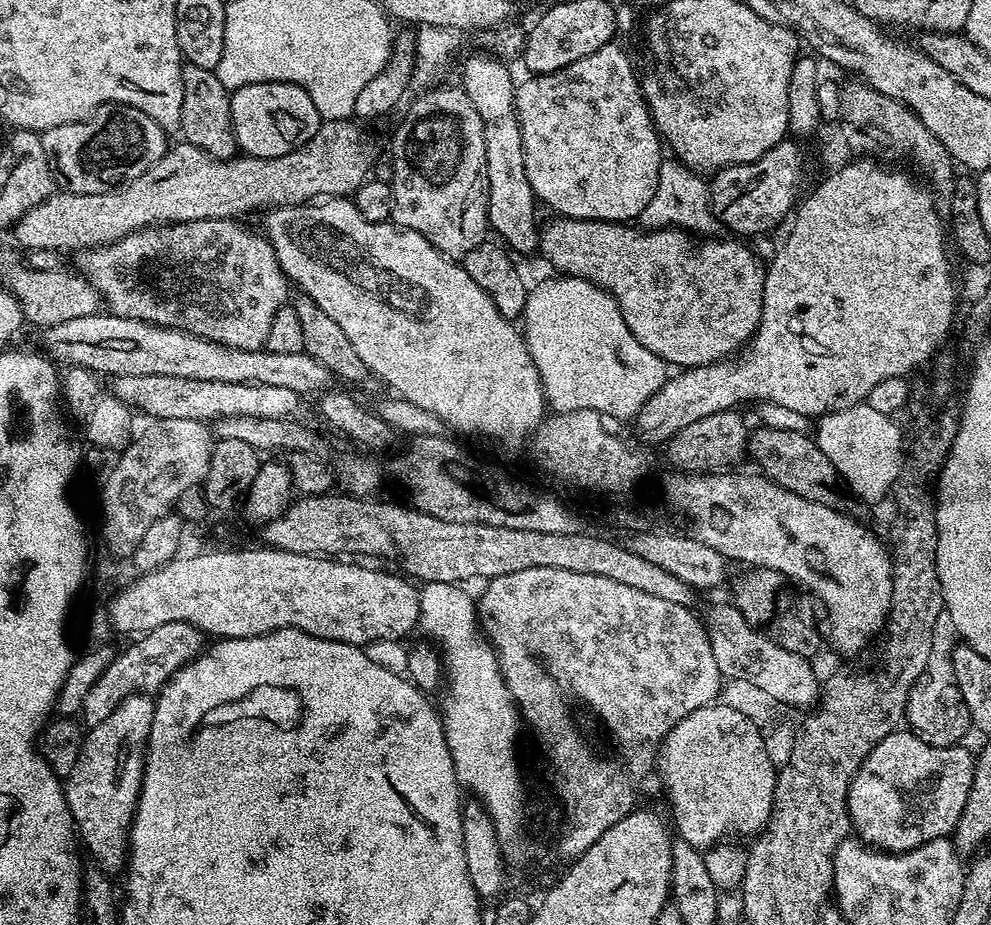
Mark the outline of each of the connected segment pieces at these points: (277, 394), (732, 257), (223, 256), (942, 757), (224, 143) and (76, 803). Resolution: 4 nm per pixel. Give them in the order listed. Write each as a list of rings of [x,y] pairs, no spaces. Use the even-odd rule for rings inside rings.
[[[162,374],[149,376],[125,376],[119,381],[115,395],[133,409],[141,408],[146,415],[156,420],[190,418],[213,421],[225,416],[249,416],[256,419],[278,419],[295,417],[296,407],[302,402],[294,390],[282,386],[254,383],[226,384],[218,381],[191,380],[184,377],[168,377]]]
[[[562,216],[559,218],[552,218],[552,221],[549,222],[548,225],[541,227],[538,232],[538,252],[539,255],[544,255],[546,259],[549,260],[550,263],[553,264],[555,271],[557,273],[563,274],[565,276],[577,276],[580,279],[586,279],[590,281],[592,284],[596,284],[598,287],[603,288],[605,291],[609,293],[616,300],[618,307],[621,310],[622,318],[625,319],[626,326],[630,328],[633,332],[634,338],[637,339],[639,343],[642,344],[647,350],[652,351],[654,354],[658,356],[661,360],[665,362],[668,366],[673,366],[673,364],[677,364],[675,367],[677,369],[683,370],[686,368],[697,368],[698,366],[702,366],[703,364],[716,364],[720,360],[727,360],[733,354],[740,351],[741,348],[747,345],[748,341],[752,339],[753,334],[756,333],[756,327],[760,325],[760,315],[762,314],[762,298],[764,297],[764,273],[766,271],[765,265],[762,263],[761,257],[757,255],[755,251],[752,252],[747,248],[747,243],[741,242],[739,239],[731,238],[732,240],[712,240],[716,238],[708,238],[705,244],[700,244],[696,249],[692,249],[692,240],[693,237],[689,235],[689,233],[678,229],[678,228],[653,228],[651,230],[641,230],[639,227],[633,226],[628,222],[617,222],[614,220],[571,220],[569,216]]]
[[[236,218],[191,220],[145,228],[123,240],[77,251],[75,267],[98,290],[101,301],[119,316],[146,320],[162,328],[183,329],[226,348],[263,349],[275,314],[285,307],[290,281],[267,239],[243,228],[240,222]],[[256,282],[260,282],[260,300],[254,294]]]
[[[912,730],[892,732],[870,750],[850,782],[848,818],[851,831],[881,852],[909,852],[939,836],[951,837],[972,789],[975,769],[973,753],[968,753],[964,746],[939,748],[928,745]]]
[[[185,63],[180,69],[182,82],[182,114],[180,115],[180,132],[183,139],[192,136],[194,146],[212,157],[213,160],[231,160],[237,155],[236,135],[232,133],[232,111],[230,110],[229,89],[222,86],[215,71],[201,66]]]
[[[129,694],[108,718],[87,729],[88,737],[82,740],[75,753],[73,768],[63,781],[64,797],[76,822],[79,839],[92,851],[92,856],[105,869],[125,867],[130,852],[130,829],[140,800],[140,787],[144,781],[144,758],[148,730],[152,723],[153,697]]]

